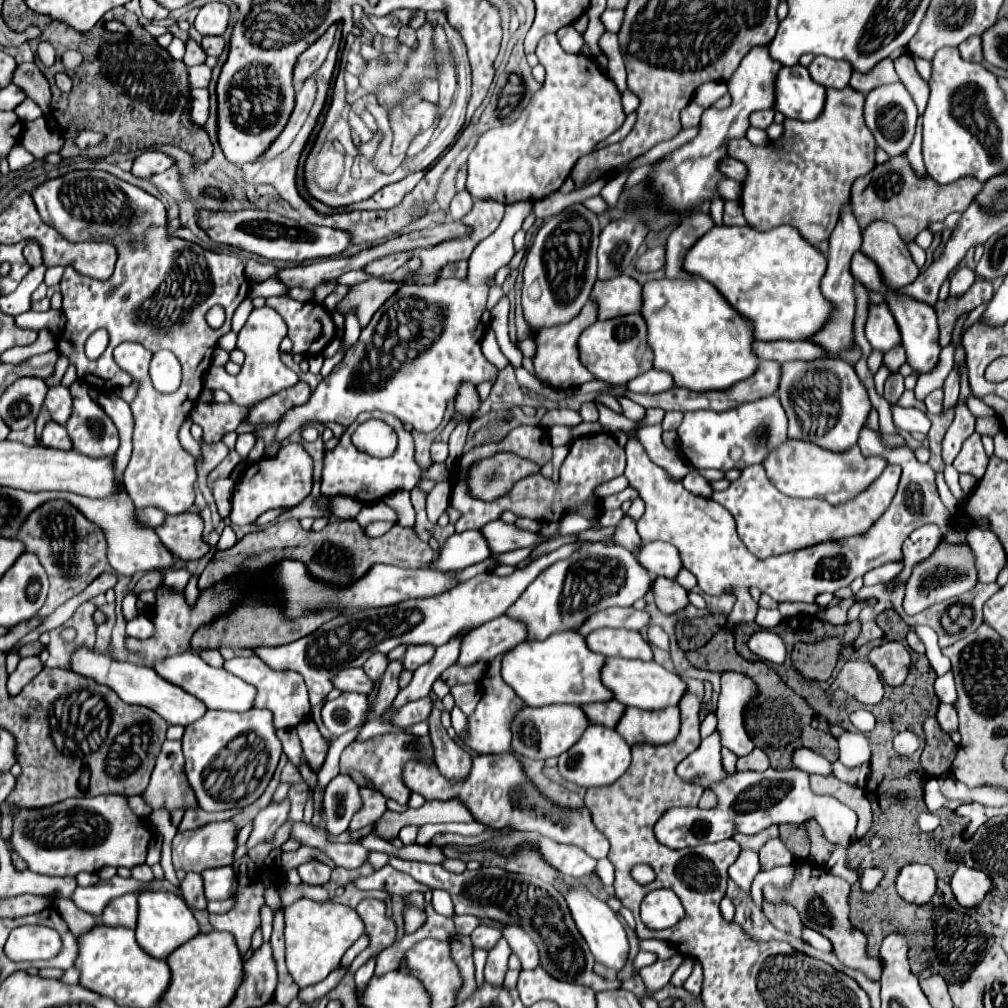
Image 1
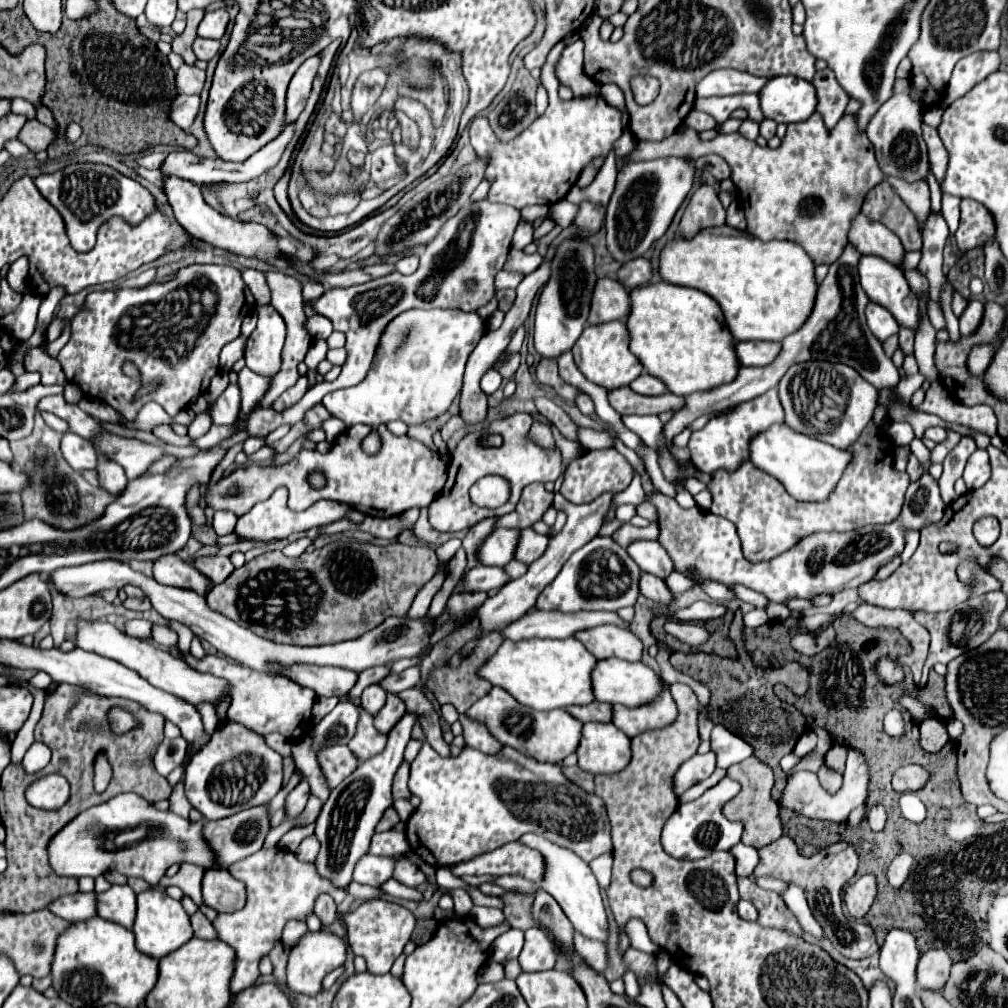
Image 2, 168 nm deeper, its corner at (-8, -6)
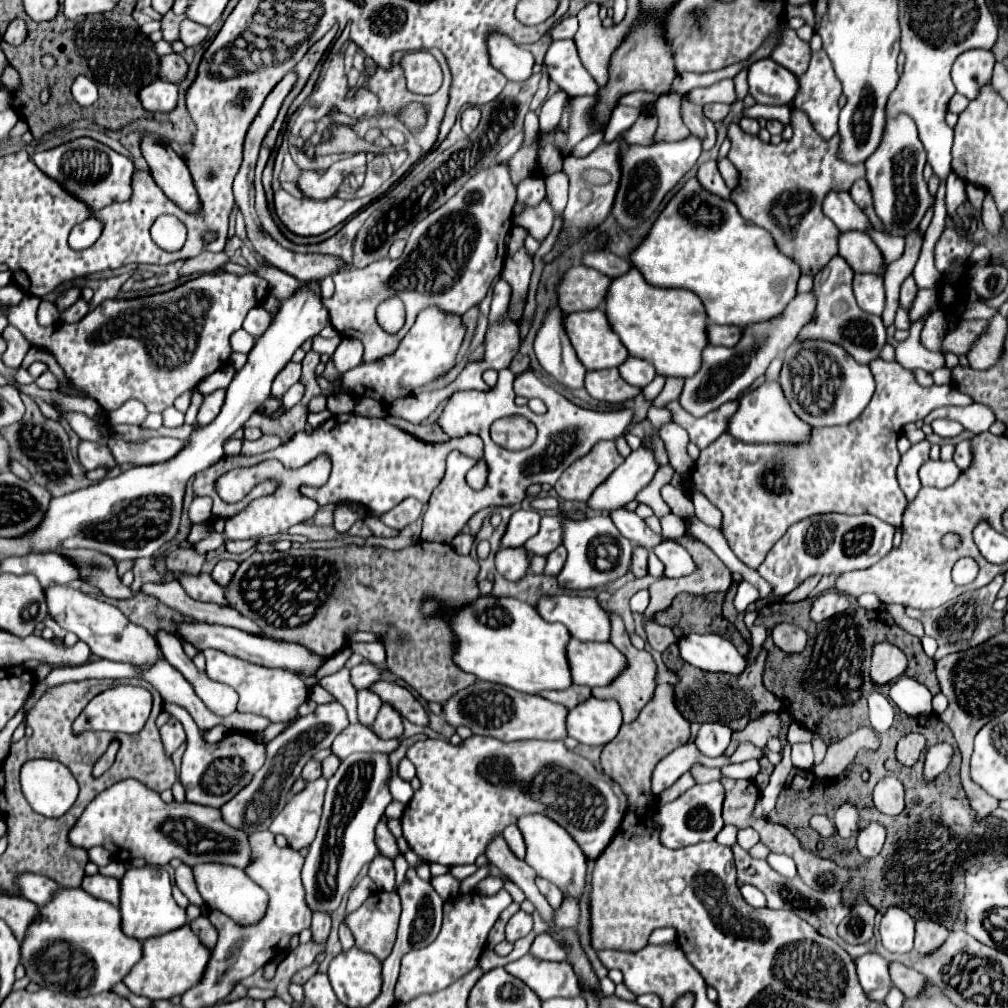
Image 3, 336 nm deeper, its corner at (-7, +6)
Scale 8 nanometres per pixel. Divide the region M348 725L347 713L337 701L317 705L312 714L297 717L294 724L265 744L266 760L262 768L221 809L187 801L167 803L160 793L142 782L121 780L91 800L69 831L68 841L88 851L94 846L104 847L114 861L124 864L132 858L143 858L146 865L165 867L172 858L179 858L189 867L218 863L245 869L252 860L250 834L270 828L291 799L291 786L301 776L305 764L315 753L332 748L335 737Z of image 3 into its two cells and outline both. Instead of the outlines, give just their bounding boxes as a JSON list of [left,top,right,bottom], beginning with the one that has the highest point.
[[220,701,350,834],[68,778,252,869]]

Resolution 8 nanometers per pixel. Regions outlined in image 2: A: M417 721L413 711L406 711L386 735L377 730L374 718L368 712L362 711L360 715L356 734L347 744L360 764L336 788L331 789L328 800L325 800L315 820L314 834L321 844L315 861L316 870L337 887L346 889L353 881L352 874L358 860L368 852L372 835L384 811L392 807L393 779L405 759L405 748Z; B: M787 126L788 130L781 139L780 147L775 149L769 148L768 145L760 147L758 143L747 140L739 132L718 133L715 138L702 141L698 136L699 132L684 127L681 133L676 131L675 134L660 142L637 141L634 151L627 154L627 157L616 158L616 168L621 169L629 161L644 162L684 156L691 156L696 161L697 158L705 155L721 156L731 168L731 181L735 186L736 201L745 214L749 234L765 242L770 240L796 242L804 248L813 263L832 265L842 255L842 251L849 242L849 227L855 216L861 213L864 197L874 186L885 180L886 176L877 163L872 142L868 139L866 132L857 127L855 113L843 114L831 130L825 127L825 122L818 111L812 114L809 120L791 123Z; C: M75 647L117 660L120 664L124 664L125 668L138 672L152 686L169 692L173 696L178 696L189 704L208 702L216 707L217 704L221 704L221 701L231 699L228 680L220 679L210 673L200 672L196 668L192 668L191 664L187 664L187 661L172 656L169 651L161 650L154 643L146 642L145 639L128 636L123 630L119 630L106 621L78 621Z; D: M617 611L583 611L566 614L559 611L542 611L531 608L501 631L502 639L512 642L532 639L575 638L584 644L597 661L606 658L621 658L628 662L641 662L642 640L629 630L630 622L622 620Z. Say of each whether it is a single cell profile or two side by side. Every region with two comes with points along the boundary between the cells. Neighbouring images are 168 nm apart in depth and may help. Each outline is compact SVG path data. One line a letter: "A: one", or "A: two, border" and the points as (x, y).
A: two, border (387, 735), (382, 751), (360, 761)
B: one
C: one
D: two, border (628, 629), (613, 624), (602, 624), (579, 631), (575, 636)

